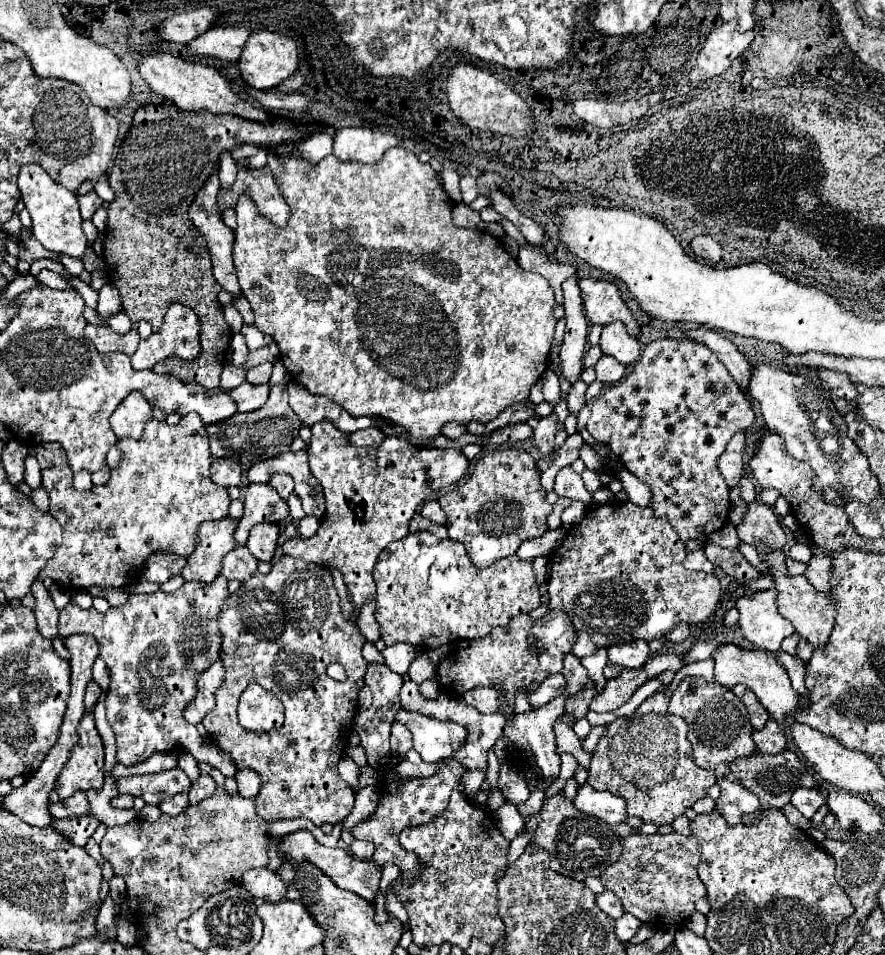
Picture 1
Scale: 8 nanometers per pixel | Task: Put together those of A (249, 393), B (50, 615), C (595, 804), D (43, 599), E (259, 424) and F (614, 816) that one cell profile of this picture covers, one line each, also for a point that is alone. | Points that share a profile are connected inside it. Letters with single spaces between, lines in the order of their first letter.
A
B D
C F
E

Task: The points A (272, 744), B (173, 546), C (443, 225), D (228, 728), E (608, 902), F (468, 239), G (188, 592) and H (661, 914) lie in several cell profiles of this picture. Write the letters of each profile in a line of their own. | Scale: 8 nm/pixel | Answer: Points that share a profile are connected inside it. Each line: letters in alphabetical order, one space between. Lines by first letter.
A D
B
C F
E
G
H

